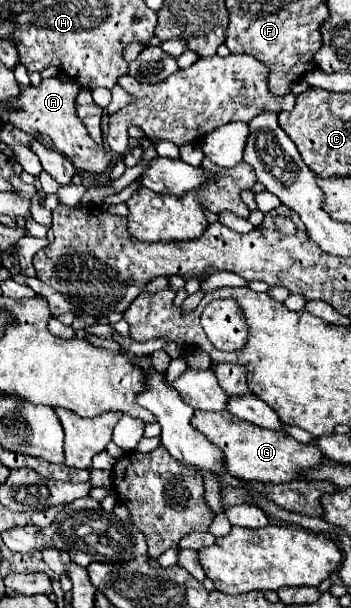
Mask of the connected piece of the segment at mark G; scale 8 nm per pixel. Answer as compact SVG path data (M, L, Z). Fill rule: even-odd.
M194 412L192 426L222 450L226 472L240 480L258 480L272 484L290 482L298 478L300 470L318 466L324 456L314 444L296 442L286 432L258 428L250 422L238 420L238 416L232 416L230 412Z

